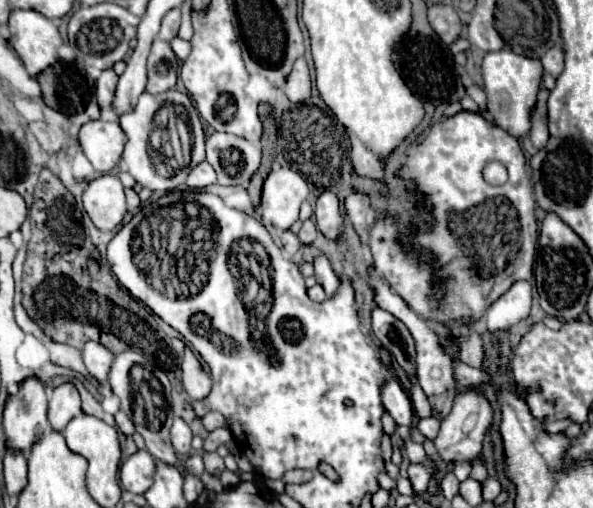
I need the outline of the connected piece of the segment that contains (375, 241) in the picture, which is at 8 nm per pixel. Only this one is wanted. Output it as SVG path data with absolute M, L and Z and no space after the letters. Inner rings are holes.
M460 111L454 117L448 117L432 125L424 141L418 143L408 153L398 175L406 183L416 185L414 189L422 195L418 207L428 209L428 215L432 219L432 229L426 233L418 233L418 227L414 227L416 237L412 239L414 241L412 245L408 241L402 243L400 225L394 223L394 219L390 217L376 219L370 227L364 225L364 217L370 211L370 197L366 193L352 191L344 201L344 209L360 241L368 245L374 257L376 271L422 319L438 321L444 325L450 325L458 319L470 321L474 317L484 315L486 307L490 307L492 301L496 301L502 293L506 293L508 287L516 281L516 277L518 281L520 279L528 281L532 277L532 265L538 241L538 225L534 217L536 203L532 199L532 185L526 171L526 157L516 137L512 137L500 127L494 127L480 113ZM488 161L500 161L508 169L510 177L502 187L492 187L482 179L482 169ZM420 249L424 251L424 255L418 253ZM434 279L440 279L440 289L432 287Z

